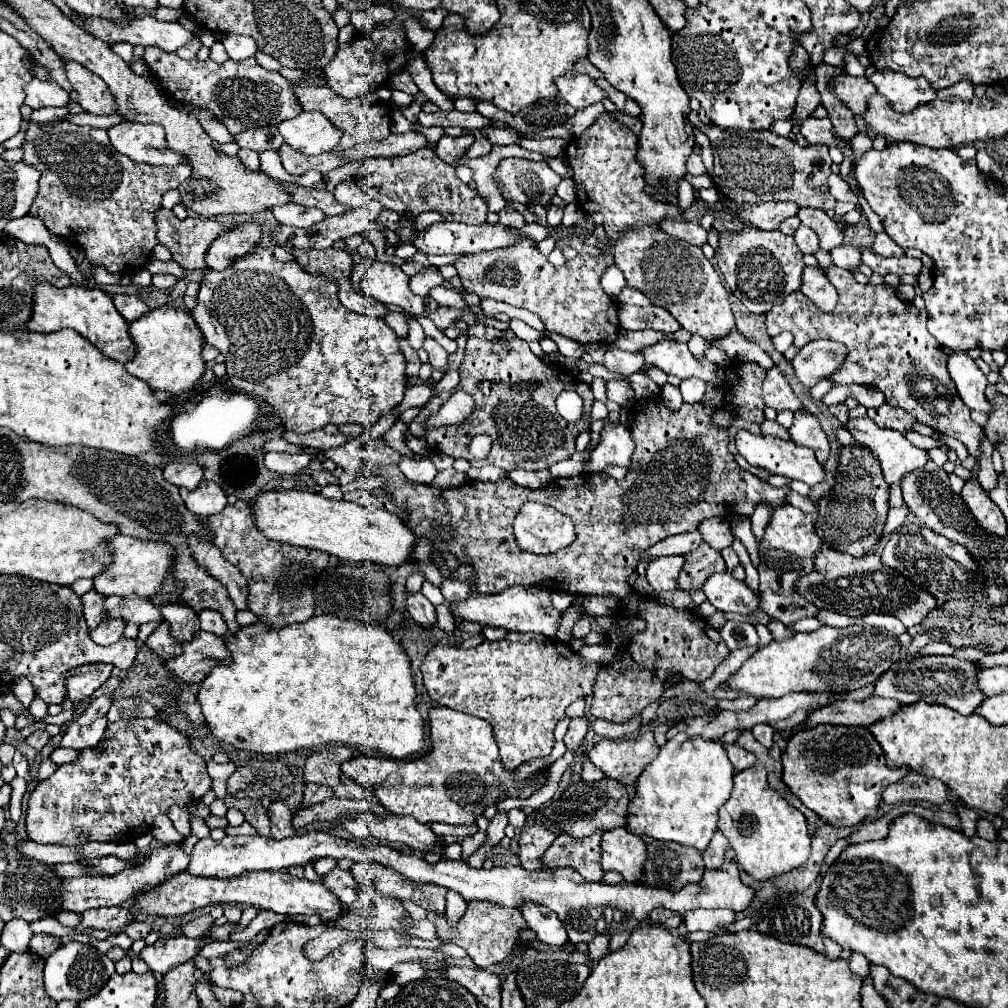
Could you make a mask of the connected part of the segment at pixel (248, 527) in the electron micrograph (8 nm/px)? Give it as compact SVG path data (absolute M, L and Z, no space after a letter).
M243 501L227 505L219 515L207 517L205 525L209 525L209 529L213 529L215 533L213 545L219 547L223 557L247 577L249 611L257 615L261 623L267 623L271 629L283 629L291 623L307 621L313 615L313 585L317 575L327 567L329 561L329 555L325 551L269 541L255 527L251 505Z

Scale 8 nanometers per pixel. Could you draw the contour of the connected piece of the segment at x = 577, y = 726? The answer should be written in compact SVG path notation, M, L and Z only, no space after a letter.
M587 717L571 719L569 731L567 731L565 739L563 739L563 741L565 741L565 747L567 747L569 751L573 751L573 753L579 753L579 747L581 747L581 741L583 741L587 729L589 729L589 721L587 721Z

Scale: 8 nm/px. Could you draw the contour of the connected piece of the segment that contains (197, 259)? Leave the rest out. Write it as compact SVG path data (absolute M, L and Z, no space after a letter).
M157 211L157 239L171 249L173 261L183 269L195 271L205 269L205 251L209 245L229 229L219 225L215 219L203 219L189 215L187 219L177 219L173 211Z

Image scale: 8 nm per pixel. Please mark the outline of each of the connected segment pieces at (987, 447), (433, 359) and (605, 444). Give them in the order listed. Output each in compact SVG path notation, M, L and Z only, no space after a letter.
M985 437L981 439L981 455L977 459L977 465L979 465L979 483L985 487L985 489L991 489L995 485L995 469L993 469L993 461L991 461L991 453L993 453L993 443L987 441Z
M425 337L423 347L429 353L429 363L433 365L433 369L437 369L445 375L449 371L449 353L437 341L433 341L431 337Z
M605 423L601 431L601 443L591 453L589 463L585 465L585 473L603 473L607 465L631 465L631 455L635 451L635 441L631 439L629 429L623 425Z

